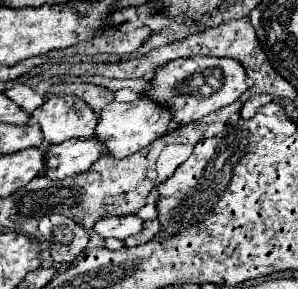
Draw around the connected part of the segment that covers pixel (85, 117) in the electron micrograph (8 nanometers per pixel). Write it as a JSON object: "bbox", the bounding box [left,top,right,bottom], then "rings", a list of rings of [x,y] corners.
{"bbox":[29,96,97,144],"rings":[[[47,96],[45,104],[39,106],[31,114],[29,126],[31,124],[41,126],[47,144],[57,144],[57,142],[63,142],[63,140],[69,140],[69,138],[91,138],[93,128],[97,124],[97,116],[89,106],[79,102],[75,96]]]}

